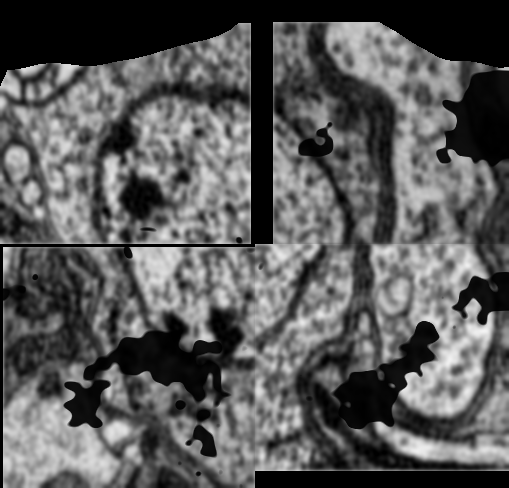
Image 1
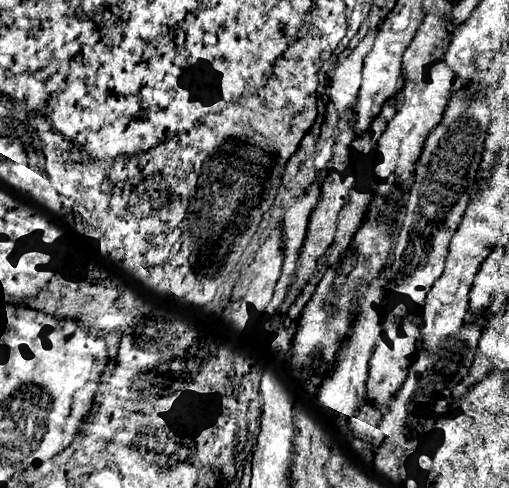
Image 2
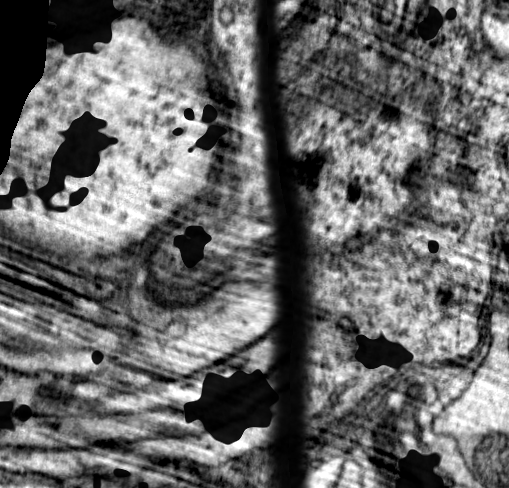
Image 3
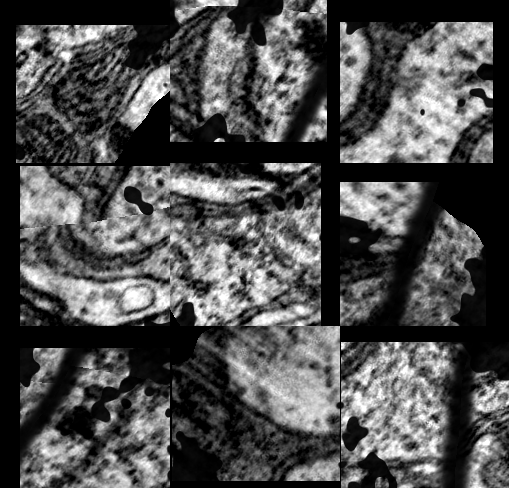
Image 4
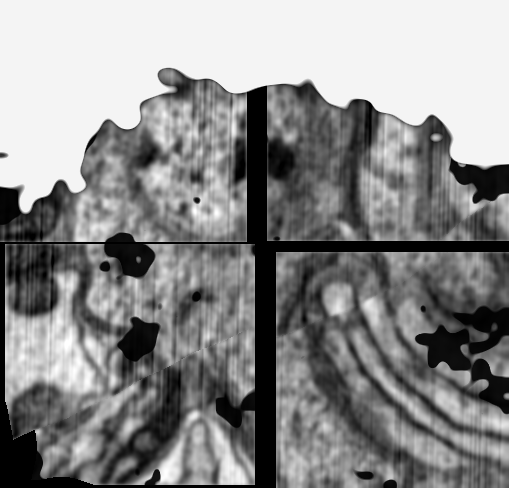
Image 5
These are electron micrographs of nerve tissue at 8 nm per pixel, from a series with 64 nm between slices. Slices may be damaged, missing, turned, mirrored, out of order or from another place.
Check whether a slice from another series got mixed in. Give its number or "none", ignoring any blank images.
2

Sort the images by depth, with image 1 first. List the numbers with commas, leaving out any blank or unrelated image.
1, 4, 5, 3

